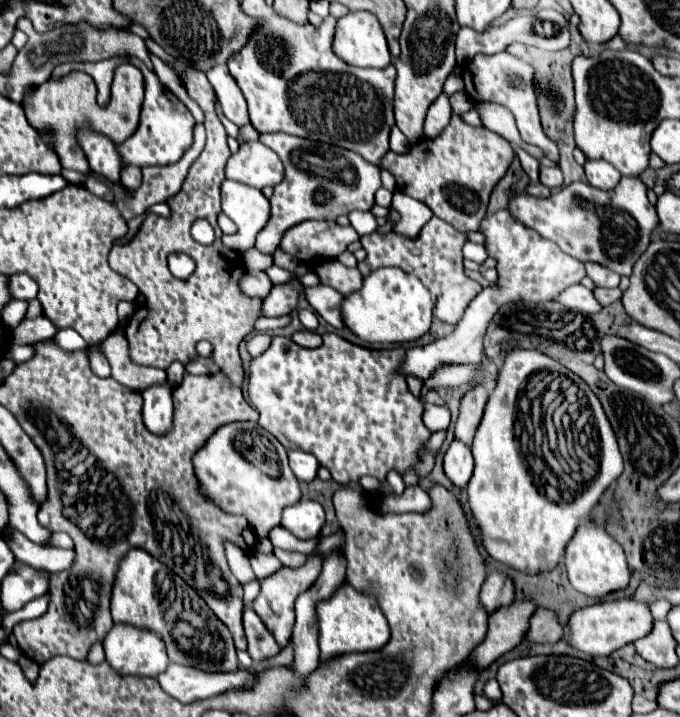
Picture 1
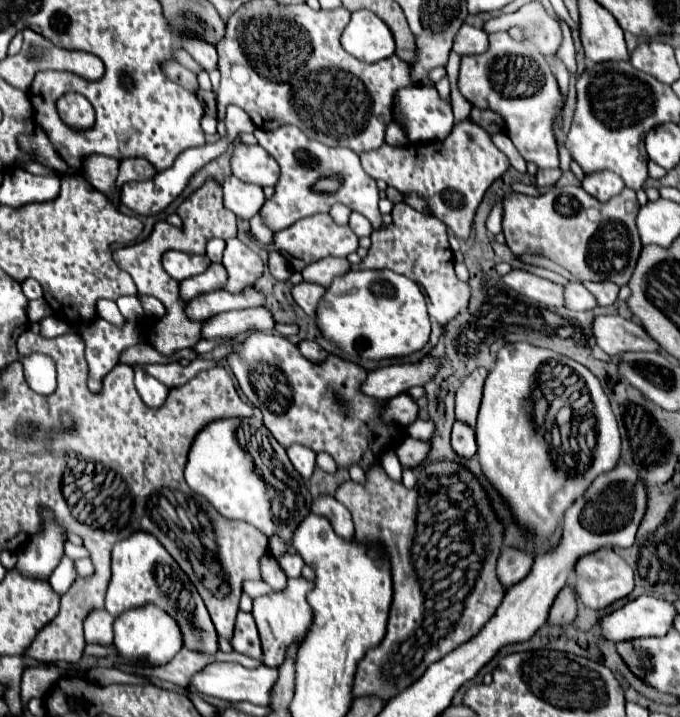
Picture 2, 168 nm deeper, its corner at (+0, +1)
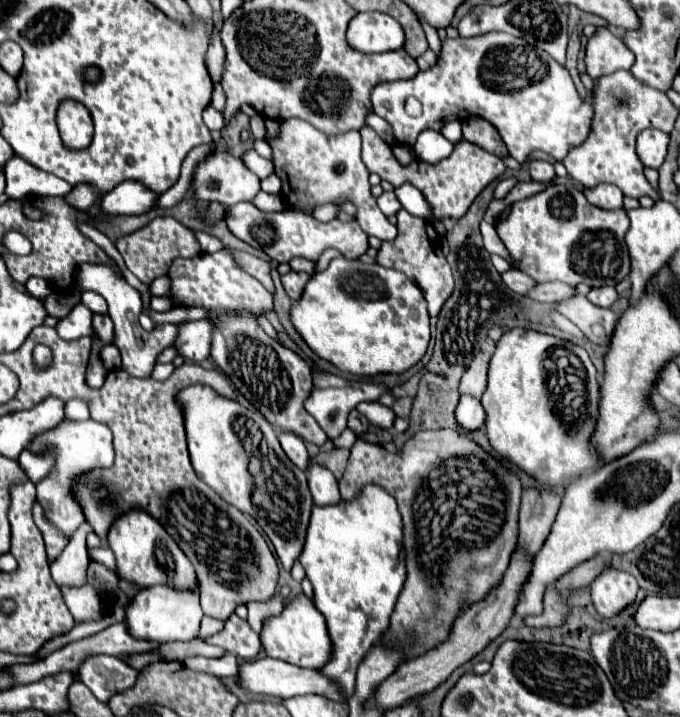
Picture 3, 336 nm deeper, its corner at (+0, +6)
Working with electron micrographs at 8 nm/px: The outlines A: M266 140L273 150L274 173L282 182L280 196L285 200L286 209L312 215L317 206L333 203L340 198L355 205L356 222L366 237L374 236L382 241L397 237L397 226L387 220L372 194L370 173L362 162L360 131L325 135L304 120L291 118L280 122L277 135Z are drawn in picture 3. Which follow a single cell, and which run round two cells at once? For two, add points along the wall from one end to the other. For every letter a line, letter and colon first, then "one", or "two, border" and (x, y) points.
A: one

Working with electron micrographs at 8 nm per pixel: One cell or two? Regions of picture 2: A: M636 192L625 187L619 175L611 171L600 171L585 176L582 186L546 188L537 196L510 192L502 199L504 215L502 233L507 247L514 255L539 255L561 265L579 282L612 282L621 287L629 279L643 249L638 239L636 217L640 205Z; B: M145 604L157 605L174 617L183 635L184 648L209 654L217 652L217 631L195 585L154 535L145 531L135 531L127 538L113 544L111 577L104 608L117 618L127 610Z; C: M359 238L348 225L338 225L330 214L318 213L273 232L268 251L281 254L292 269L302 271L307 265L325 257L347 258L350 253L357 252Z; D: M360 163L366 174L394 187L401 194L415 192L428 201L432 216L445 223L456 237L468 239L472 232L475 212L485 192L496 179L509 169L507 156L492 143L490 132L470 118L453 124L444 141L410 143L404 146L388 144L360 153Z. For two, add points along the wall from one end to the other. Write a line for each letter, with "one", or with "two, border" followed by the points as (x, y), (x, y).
A: two, border (582, 185), (589, 194), (600, 202), (614, 197), (622, 191), (624, 186)
B: one
C: one
D: one

